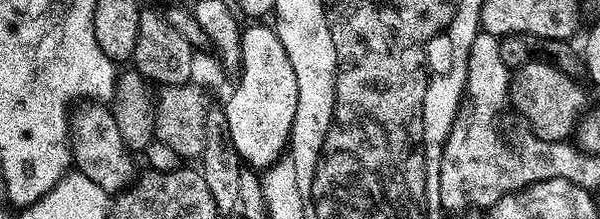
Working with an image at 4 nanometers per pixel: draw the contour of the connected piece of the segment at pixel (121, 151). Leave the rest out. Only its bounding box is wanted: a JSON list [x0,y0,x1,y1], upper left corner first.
[71,103,138,195]

